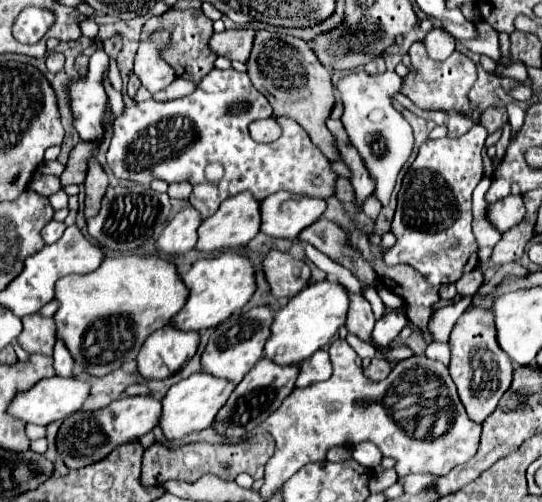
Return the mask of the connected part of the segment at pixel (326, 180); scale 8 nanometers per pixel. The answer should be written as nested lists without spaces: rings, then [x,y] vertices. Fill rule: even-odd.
[[[212,69],[196,91],[182,99],[164,103],[148,99],[126,107],[114,121],[114,137],[106,155],[108,165],[118,179],[144,185],[150,185],[154,179],[162,179],[168,185],[188,181],[194,187],[190,205],[202,213],[202,219],[214,215],[222,201],[240,191],[252,191],[258,201],[276,191],[322,199],[332,197],[338,175],[296,121],[280,119],[282,135],[274,143],[264,145],[250,137],[248,125],[266,117],[272,117],[272,107],[256,91],[246,73]],[[236,103],[246,103],[248,107],[232,113],[230,107]]]

